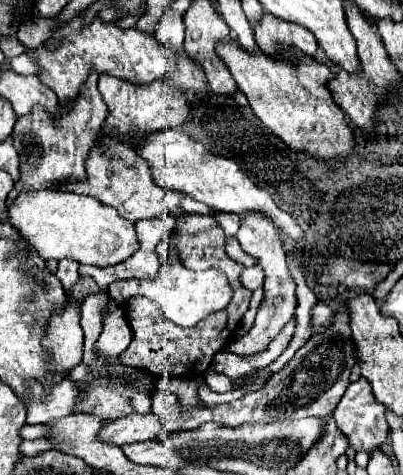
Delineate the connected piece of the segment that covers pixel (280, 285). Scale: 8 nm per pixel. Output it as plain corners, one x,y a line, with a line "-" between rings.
249,211
243,215
237,237
241,241
241,249
247,251
249,255
253,255
255,259
259,259
259,265
265,271
265,285
263,285
265,297
263,297
263,305
257,313
257,323
253,325
251,333
235,335
231,339
231,349
235,349
237,355
247,357
247,355
265,350
273,337
283,329
283,325
293,317
295,307
297,307
297,299
295,299
295,281
291,279
291,273
287,269
287,263
285,263
283,239
281,239
279,229
273,225
273,221
261,211

